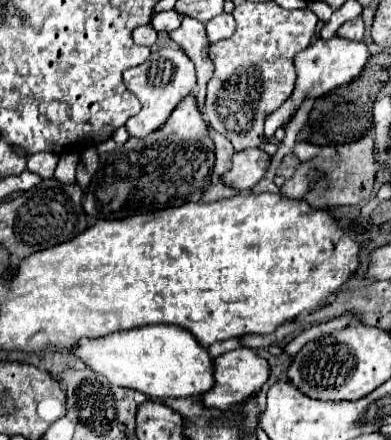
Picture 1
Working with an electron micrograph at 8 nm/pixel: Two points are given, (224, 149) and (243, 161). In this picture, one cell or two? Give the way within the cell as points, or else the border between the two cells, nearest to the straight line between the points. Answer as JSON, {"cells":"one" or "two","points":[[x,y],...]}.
{"cells":"two","points":[[221,180],[224,177],[224,174],[228,173],[230,171],[230,168],[232,168],[232,158],[234,157],[235,151]]}

